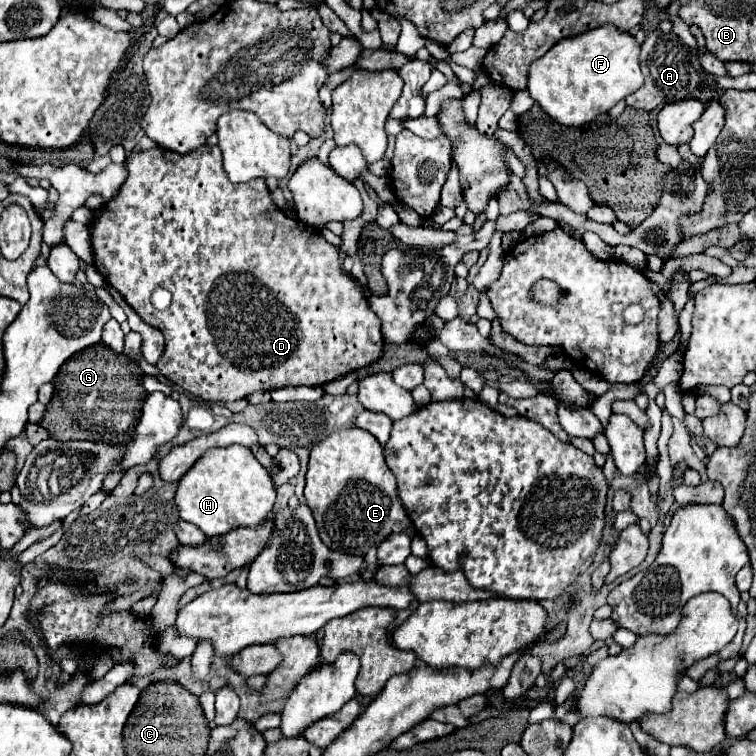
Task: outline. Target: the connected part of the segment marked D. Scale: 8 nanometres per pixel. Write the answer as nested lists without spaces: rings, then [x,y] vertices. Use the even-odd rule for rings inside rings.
[[[202,145],[190,153],[178,155],[170,149],[154,147],[148,151],[128,151],[126,153],[126,169],[128,177],[120,191],[104,203],[100,209],[94,211],[94,217],[88,225],[90,231],[90,243],[94,253],[94,267],[104,277],[104,281],[114,287],[126,303],[152,327],[160,329],[166,339],[166,349],[156,367],[166,375],[170,381],[178,383],[184,391],[192,393],[194,397],[200,397],[204,401],[238,401],[244,399],[256,391],[272,391],[286,385],[324,385],[328,381],[340,379],[350,371],[362,369],[370,365],[372,361],[382,357],[384,351],[384,339],[380,333],[380,319],[370,309],[368,301],[364,299],[362,287],[342,271],[342,259],[334,245],[330,245],[320,231],[312,227],[302,225],[300,221],[288,219],[272,201],[270,191],[266,187],[266,179],[252,179],[242,185],[234,185],[228,181],[224,169],[222,169],[222,157],[218,147]],[[164,287],[172,293],[172,303],[168,309],[158,311],[150,303],[150,295],[154,289]]]

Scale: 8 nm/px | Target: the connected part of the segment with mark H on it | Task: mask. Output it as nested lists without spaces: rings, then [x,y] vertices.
[[[242,445],[206,451],[194,467],[180,479],[176,505],[180,517],[200,527],[208,537],[226,535],[234,527],[258,527],[274,507],[276,487],[270,473],[258,463],[254,453]]]

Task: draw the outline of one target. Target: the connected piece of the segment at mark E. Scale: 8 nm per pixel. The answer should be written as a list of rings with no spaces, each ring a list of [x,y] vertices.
[[[358,427],[336,431],[312,447],[308,473],[306,473],[304,497],[316,519],[320,539],[332,551],[340,551],[340,553],[362,555],[370,547],[382,543],[388,535],[404,531],[410,521],[406,515],[406,509],[400,503],[396,479],[384,461],[382,445],[378,443],[378,439],[374,439],[374,435],[370,435]]]

